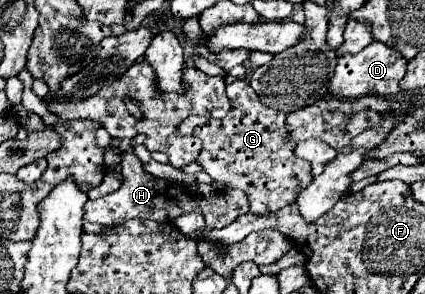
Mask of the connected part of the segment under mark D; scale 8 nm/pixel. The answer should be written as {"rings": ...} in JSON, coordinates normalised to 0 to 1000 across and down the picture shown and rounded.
{"rings":[[[873,143],[840,184],[798,190],[788,259],[779,265],[779,327],[793,333],[854,333],[854,327],[896,327],[929,333],[944,313],[944,272],[958,245],[958,204],[929,163],[911,163],[901,143]]]}

